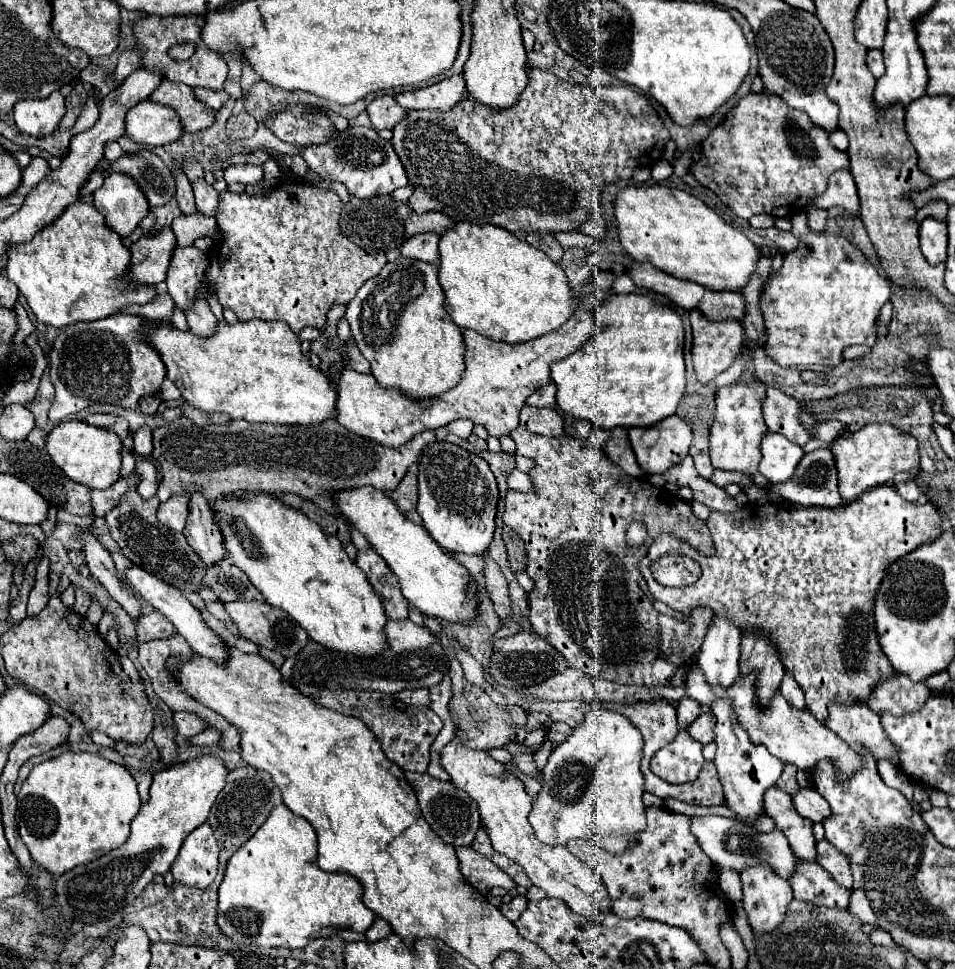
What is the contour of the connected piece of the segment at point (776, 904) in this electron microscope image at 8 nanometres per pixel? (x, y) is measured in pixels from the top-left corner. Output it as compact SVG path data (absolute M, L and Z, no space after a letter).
M752 867L740 873L744 883L744 911L754 933L774 931L794 899L790 883L770 867Z

